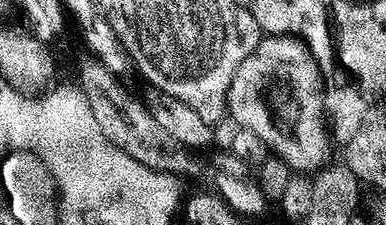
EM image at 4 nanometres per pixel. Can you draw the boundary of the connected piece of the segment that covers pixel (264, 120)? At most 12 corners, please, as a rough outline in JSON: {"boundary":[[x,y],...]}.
{"boundary":[[261,36],[226,113],[297,174],[329,160],[324,80],[297,38]]}

